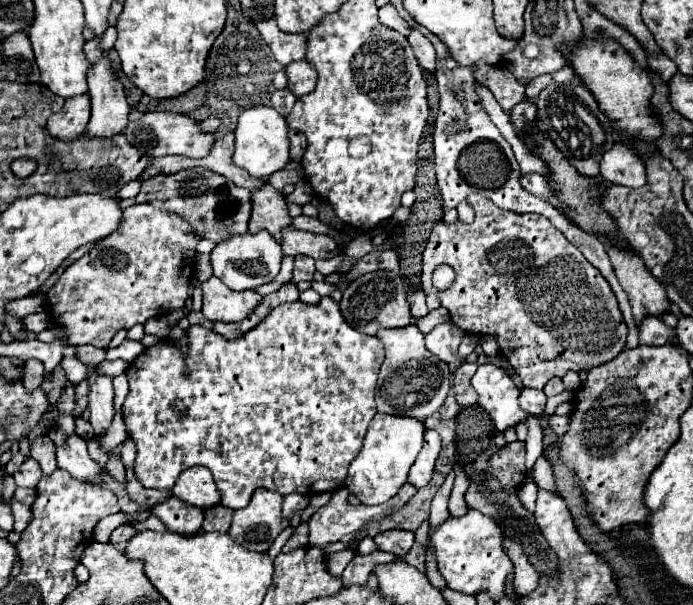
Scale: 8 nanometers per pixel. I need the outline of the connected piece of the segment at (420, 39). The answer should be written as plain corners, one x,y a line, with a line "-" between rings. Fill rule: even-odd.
412,29
408,41
414,49
414,55
416,55
420,67
428,73
434,73
436,71
436,49
434,49
434,45
418,29

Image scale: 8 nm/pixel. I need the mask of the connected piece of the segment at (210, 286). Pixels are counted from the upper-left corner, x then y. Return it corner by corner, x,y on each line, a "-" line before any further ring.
210,277
208,281
204,281
202,293
202,313
212,323
240,323
262,301
262,297
256,291
232,291
218,277

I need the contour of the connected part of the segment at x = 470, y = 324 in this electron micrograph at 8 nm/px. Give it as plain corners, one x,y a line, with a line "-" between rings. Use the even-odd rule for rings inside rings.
472,193
468,197
468,203
474,207
474,213
476,213
476,219
474,223
466,225
462,221
456,221
452,225
448,223
436,223
434,225
434,231
430,233
430,239
426,243
426,249
424,249
424,269
422,269
422,289
424,293
436,293
442,301
442,307
446,307
450,311
450,317
452,317
452,323
456,327
460,327
462,331
466,333
478,333
478,335
490,335
498,341
500,345
500,351
504,353
504,357
508,359
508,363
514,367
516,375
522,379
524,387
532,387
532,389
544,389
544,385
552,379
552,377
564,377
568,371
590,371
592,367
598,367
602,363
608,363
612,359
616,359
622,349
626,347
626,337
628,337
628,327
622,319
622,313
620,313
620,307
618,307
618,301
616,301
616,295
614,291
610,289
610,285
606,283
606,279
600,275
598,269
590,267
590,263
586,263
586,257
578,251
578,247
574,247
556,227
552,227
548,223
548,219
542,219
542,215
516,215
516,213
510,213
510,211
504,211
500,207
496,207
488,197
484,195
478,195
478,193
-
438,265
450,265
454,271
456,271
456,279
452,281
452,285
446,289
446,291
436,291
434,285
432,285
432,273

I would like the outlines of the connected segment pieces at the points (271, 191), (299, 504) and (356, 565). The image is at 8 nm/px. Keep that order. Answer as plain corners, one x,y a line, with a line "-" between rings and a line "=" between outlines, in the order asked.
268,183
254,195
254,215
250,219
250,233
258,233
266,229
278,243
282,241
282,229
292,225
292,217
288,215
288,207
284,197
=
290,493
284,497
284,511
288,517
292,517
298,509
306,509
308,507
308,499
296,495
296,493
=
374,551
372,555
358,555
352,559
352,563
342,573
342,583
344,585
354,585
354,583
366,585
368,575
374,565
378,565
380,561
394,561
394,559
396,559
396,555
390,555
384,551

